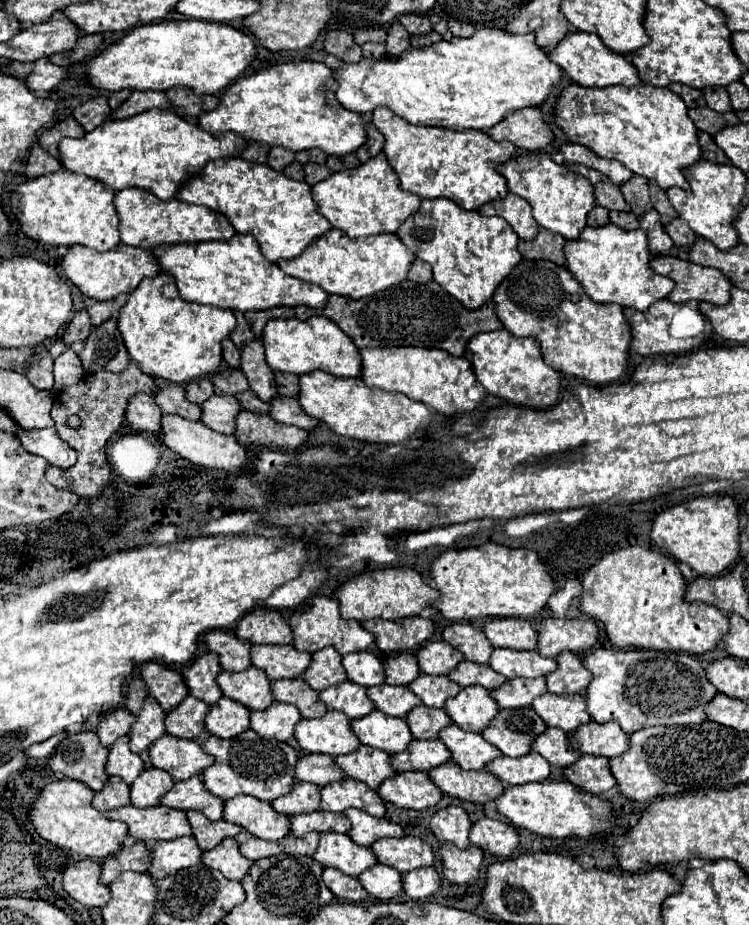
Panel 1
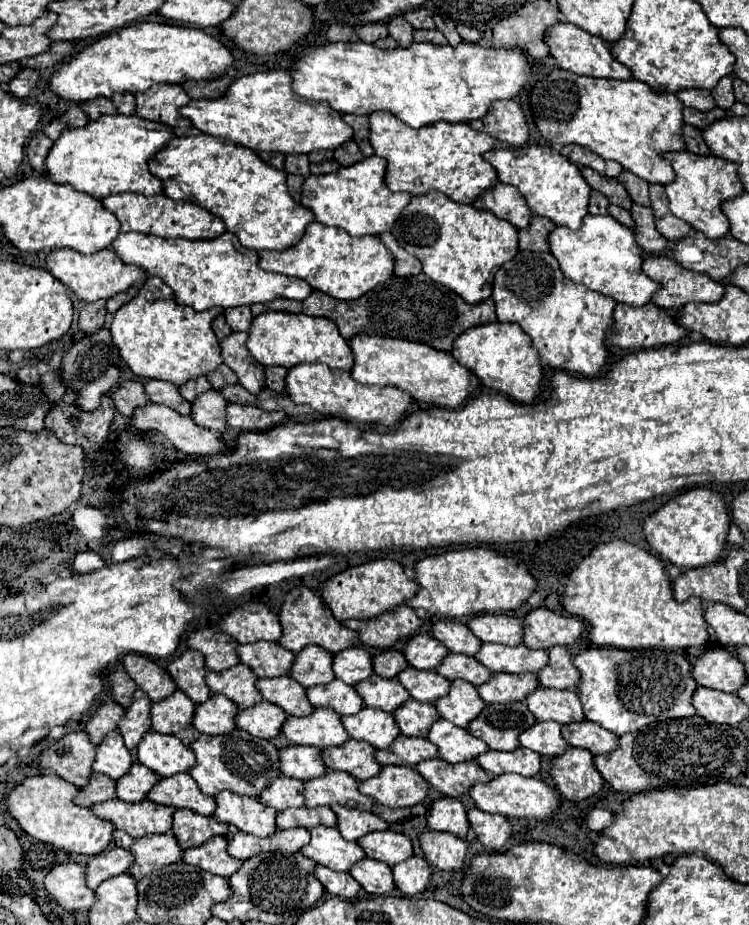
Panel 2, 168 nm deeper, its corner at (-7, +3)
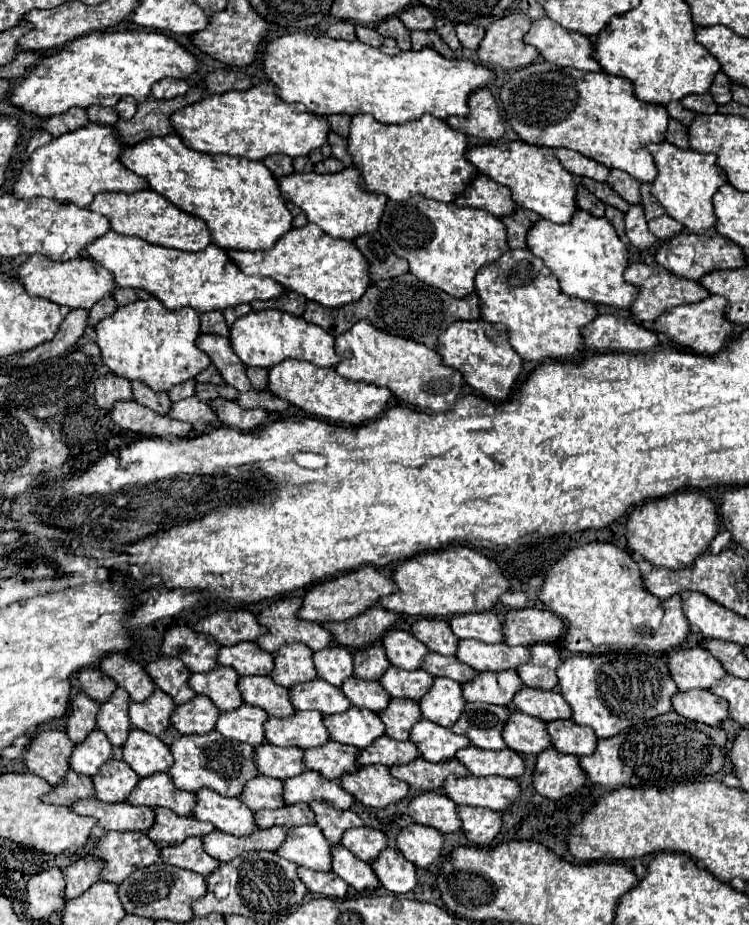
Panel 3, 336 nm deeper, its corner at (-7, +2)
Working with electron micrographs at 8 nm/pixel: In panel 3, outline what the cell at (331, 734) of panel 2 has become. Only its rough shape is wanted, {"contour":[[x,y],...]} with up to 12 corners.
{"contour":[[296,711],[268,717],[264,737],[272,745],[320,747],[330,739],[322,715]]}

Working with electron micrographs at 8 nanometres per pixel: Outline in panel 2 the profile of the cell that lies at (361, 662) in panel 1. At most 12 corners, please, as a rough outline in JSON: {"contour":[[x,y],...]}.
{"contour":[[364,646],[334,654],[338,680],[352,684],[374,674]]}

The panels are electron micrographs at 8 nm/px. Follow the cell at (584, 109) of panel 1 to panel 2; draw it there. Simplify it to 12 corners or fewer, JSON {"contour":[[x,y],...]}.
{"contour":[[554,70],[538,130],[670,184],[684,104],[640,80]]}

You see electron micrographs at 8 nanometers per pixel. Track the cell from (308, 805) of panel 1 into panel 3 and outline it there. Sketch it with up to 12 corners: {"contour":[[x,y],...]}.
{"contour":[[256,775],[240,801],[256,809],[284,807],[280,779]]}

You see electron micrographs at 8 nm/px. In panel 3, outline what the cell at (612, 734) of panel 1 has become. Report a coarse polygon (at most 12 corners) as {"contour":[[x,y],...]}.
{"contour":[[570,719],[546,723],[558,753],[592,755],[596,735]]}

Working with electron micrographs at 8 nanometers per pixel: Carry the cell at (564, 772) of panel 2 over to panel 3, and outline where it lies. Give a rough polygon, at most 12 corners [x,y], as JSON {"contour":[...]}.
{"contour":[[554,747],[536,755],[534,789],[548,799],[586,781],[576,755]]}

